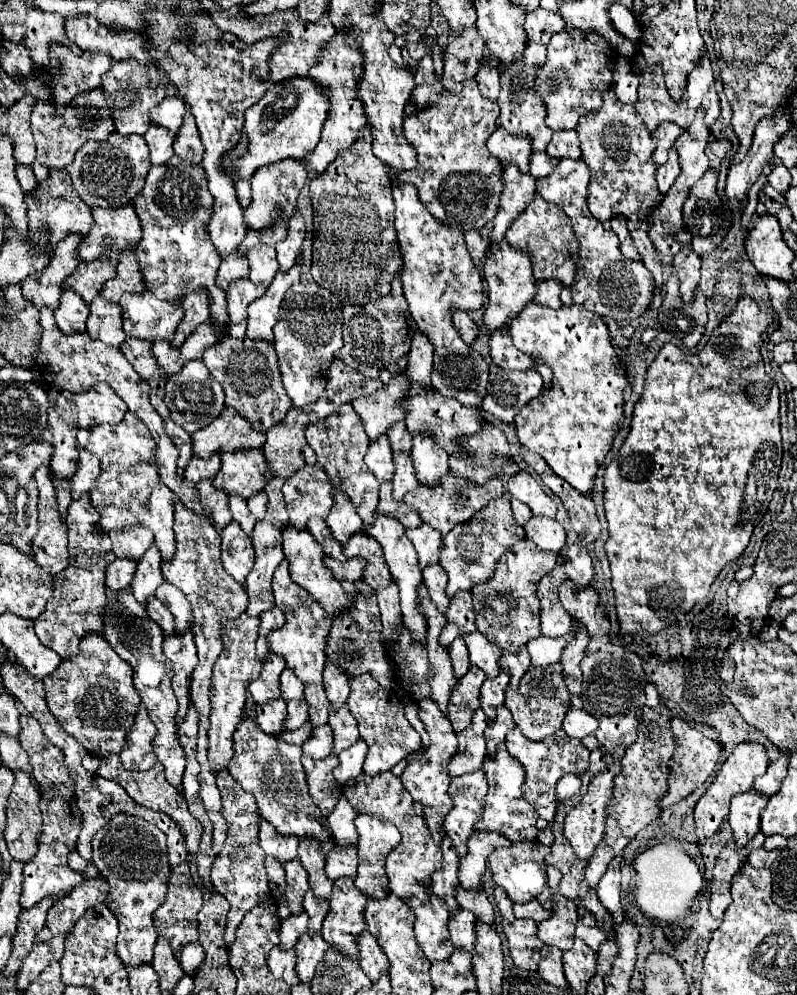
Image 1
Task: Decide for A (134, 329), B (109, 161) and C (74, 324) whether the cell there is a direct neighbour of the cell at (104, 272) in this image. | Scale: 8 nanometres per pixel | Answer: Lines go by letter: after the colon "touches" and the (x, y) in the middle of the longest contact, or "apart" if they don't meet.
A: apart
B: apart
C: touches (78, 294)

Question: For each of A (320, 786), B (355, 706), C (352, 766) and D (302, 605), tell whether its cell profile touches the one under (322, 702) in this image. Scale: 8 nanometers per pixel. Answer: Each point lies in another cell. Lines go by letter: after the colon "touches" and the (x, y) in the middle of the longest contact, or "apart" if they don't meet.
A: apart
B: apart
C: apart
D: touches (312, 682)

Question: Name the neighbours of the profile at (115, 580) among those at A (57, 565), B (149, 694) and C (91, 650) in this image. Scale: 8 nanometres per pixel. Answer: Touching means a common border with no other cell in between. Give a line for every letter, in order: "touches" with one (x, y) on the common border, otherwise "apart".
A: apart
B: touches (118, 589)
C: apart

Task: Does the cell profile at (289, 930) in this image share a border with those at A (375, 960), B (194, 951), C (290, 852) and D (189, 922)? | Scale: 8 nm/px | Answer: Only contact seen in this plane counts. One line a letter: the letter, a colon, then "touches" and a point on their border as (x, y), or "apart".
A: apart
B: apart
C: apart
D: apart

